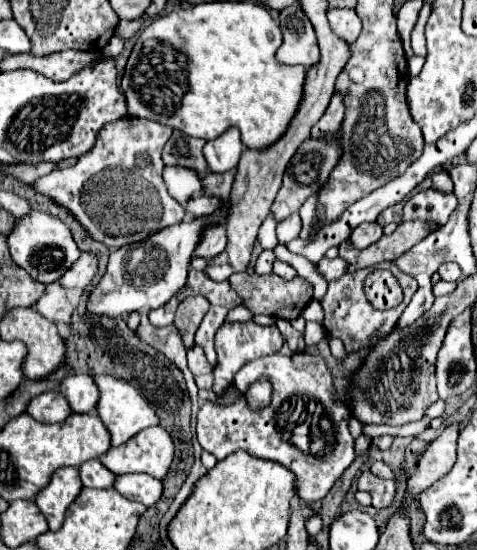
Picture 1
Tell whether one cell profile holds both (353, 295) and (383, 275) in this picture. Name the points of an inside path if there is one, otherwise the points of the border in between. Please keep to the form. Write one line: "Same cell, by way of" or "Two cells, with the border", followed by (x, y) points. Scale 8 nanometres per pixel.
Two cells, with the border (370, 273), (365, 280), (363, 289), (367, 299), (374, 308), (378, 310), (396, 309), (404, 300), (403, 291)

